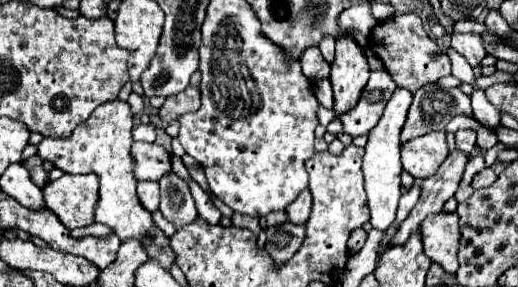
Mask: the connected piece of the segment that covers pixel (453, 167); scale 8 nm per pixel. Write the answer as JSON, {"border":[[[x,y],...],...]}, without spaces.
{"border":[[[452,151],[446,161],[440,165],[440,169],[422,181],[422,195],[420,201],[416,203],[416,207],[410,211],[410,215],[402,221],[402,225],[398,227],[396,235],[392,237],[392,241],[388,243],[386,249],[394,247],[394,245],[404,245],[412,233],[416,233],[420,229],[420,223],[434,213],[440,213],[444,203],[454,197],[458,183],[462,179],[464,167],[468,163],[468,155],[462,151]]]}

